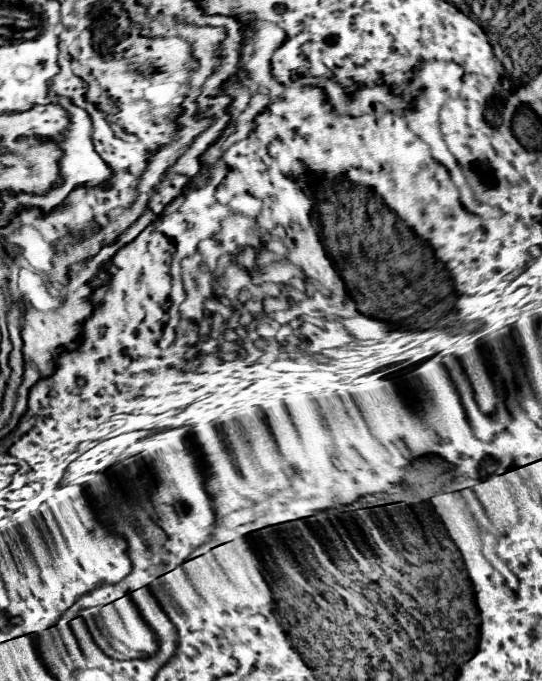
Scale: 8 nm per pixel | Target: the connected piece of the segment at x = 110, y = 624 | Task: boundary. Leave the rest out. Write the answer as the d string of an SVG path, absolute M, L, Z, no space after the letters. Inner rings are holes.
M129 595L117 599L117 601L113 601L113 603L105 605L105 607L97 607L97 609L99 609L99 613L95 617L97 631L91 633L91 637L105 655L109 655L113 659L131 659L131 657L123 655L123 649L125 651L131 649L135 653L145 653L145 655L153 655L157 651L157 641L153 641L153 631L149 629L149 625L145 625L145 621L141 621L141 615L137 613L137 607L133 605ZM111 643L121 643L123 647L113 649Z

